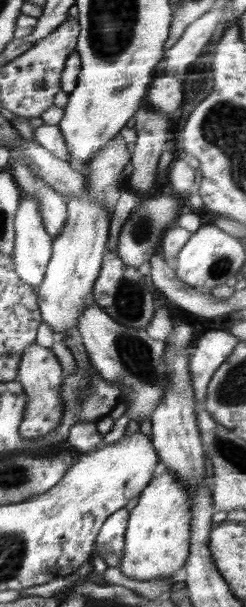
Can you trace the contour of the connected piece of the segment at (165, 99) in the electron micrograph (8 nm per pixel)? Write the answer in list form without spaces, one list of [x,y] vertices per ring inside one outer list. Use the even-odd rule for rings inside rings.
[[[164,73],[151,82],[151,89],[146,94],[149,107],[170,115],[182,105],[182,81]]]

